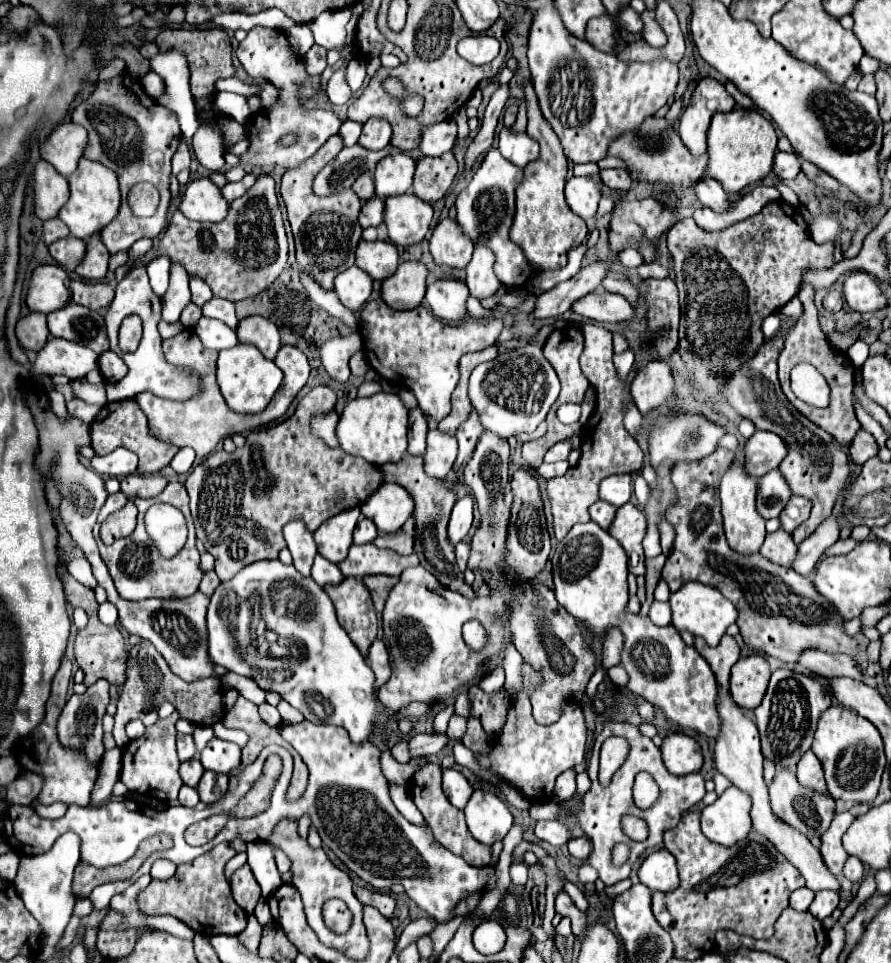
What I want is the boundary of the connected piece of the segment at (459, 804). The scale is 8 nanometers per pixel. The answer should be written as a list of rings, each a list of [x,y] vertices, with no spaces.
[[[454,768],[450,770],[442,770],[442,790],[446,794],[446,798],[456,806],[456,808],[464,808],[470,794],[472,794],[472,786],[466,780],[466,776]]]

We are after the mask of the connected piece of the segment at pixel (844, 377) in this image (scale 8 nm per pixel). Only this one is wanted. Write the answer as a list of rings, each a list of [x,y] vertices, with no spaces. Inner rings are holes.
[[[804,284],[802,290],[798,292],[798,298],[804,302],[804,316],[786,334],[784,350],[780,352],[780,358],[778,358],[778,378],[780,378],[780,384],[782,384],[782,392],[786,394],[786,398],[790,400],[790,404],[798,412],[802,412],[816,426],[824,428],[828,434],[832,434],[840,444],[848,446],[852,442],[852,438],[856,436],[856,432],[860,430],[860,422],[856,420],[854,406],[852,406],[852,386],[854,386],[854,372],[856,372],[856,368],[850,364],[850,360],[848,360],[846,354],[840,354],[840,352],[832,352],[830,350],[830,346],[826,342],[826,334],[820,330],[820,324],[818,324],[818,310],[814,306],[814,292],[816,290],[810,284]],[[798,362],[808,362],[808,364],[816,366],[818,372],[826,378],[826,382],[830,382],[832,400],[830,400],[830,406],[828,408],[822,410],[822,408],[814,408],[810,404],[802,404],[802,400],[798,400],[794,396],[794,392],[790,390],[790,370]]]

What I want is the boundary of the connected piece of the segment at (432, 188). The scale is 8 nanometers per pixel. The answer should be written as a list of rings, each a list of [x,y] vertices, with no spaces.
[[[446,152],[438,158],[426,156],[418,160],[416,174],[414,174],[414,194],[418,198],[424,198],[426,202],[440,200],[450,188],[456,170],[458,166],[452,152]]]

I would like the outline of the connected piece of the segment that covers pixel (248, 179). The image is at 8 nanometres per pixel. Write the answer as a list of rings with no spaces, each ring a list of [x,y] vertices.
[[[246,174],[240,182],[236,182],[236,184],[226,184],[224,188],[220,188],[220,192],[224,194],[224,198],[226,198],[228,202],[232,202],[232,200],[240,198],[254,182],[256,182],[256,176],[254,176],[254,174]]]

